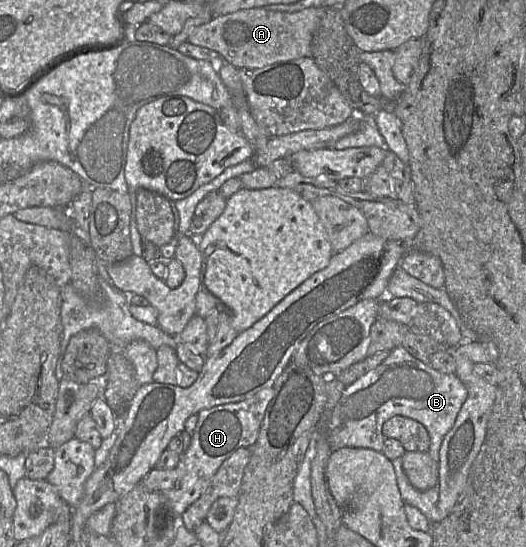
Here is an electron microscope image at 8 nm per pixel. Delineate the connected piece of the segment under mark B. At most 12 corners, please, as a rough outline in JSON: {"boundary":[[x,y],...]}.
{"boundary":[[392,349],[331,411],[331,451],[382,452],[383,424],[422,424],[439,450],[468,392]]}

